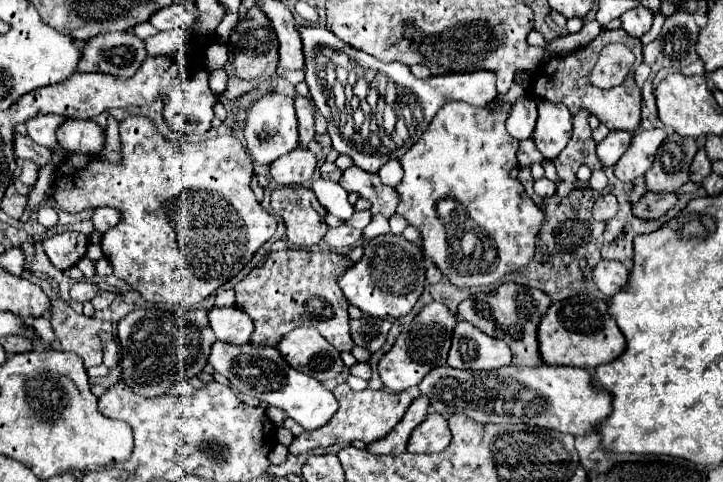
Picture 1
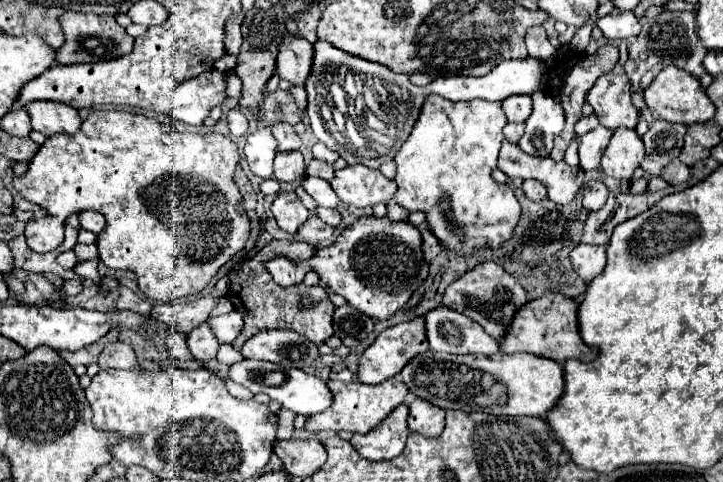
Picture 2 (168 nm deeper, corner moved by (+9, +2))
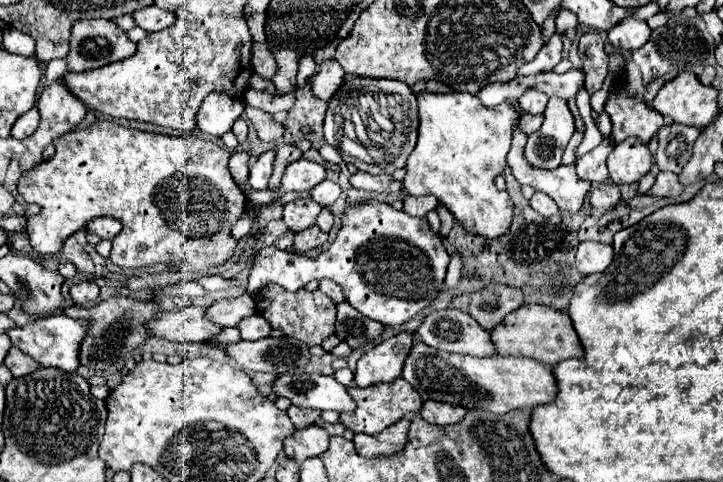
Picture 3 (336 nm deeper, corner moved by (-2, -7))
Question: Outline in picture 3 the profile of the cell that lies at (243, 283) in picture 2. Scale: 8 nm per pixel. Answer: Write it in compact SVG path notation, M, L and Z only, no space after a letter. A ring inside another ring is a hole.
M267 286L255 294L257 312L267 316L269 324L289 338L297 338L307 346L321 344L327 336L335 334L335 302L323 292L285 292L281 286Z

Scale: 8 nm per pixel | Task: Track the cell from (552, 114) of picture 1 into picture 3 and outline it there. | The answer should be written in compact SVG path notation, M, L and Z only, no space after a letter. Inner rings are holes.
M557 96L549 98L541 128L529 134L529 140L525 144L523 150L525 160L533 168L541 168L541 170L557 168L561 164L561 156L573 132L575 132L575 124L573 124L573 114L567 108L567 100Z

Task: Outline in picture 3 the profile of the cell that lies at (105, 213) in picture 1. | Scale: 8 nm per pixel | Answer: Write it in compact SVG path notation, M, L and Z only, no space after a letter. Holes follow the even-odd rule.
M103 216L103 218L93 218L87 226L89 232L97 234L99 238L115 238L115 234L121 232L121 222L117 218L111 218L111 216Z

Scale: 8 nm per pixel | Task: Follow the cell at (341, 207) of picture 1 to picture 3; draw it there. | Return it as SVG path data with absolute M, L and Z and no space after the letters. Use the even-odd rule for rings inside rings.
M323 180L323 182L319 182L315 188L311 188L313 200L319 202L321 206L333 204L333 202L339 198L339 194L341 194L341 188L339 188L339 184L333 182L333 180Z

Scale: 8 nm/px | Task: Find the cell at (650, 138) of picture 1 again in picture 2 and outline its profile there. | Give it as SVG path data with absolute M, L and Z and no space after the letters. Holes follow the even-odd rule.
M616 129L602 155L602 171L616 179L630 179L644 159L644 143L634 129Z

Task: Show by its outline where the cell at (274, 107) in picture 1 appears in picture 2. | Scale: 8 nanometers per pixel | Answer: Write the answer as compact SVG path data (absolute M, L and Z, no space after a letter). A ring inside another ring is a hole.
M264 125L258 131L246 135L244 153L250 165L250 171L262 179L272 177L272 161L276 155L276 139L272 135L272 125Z

